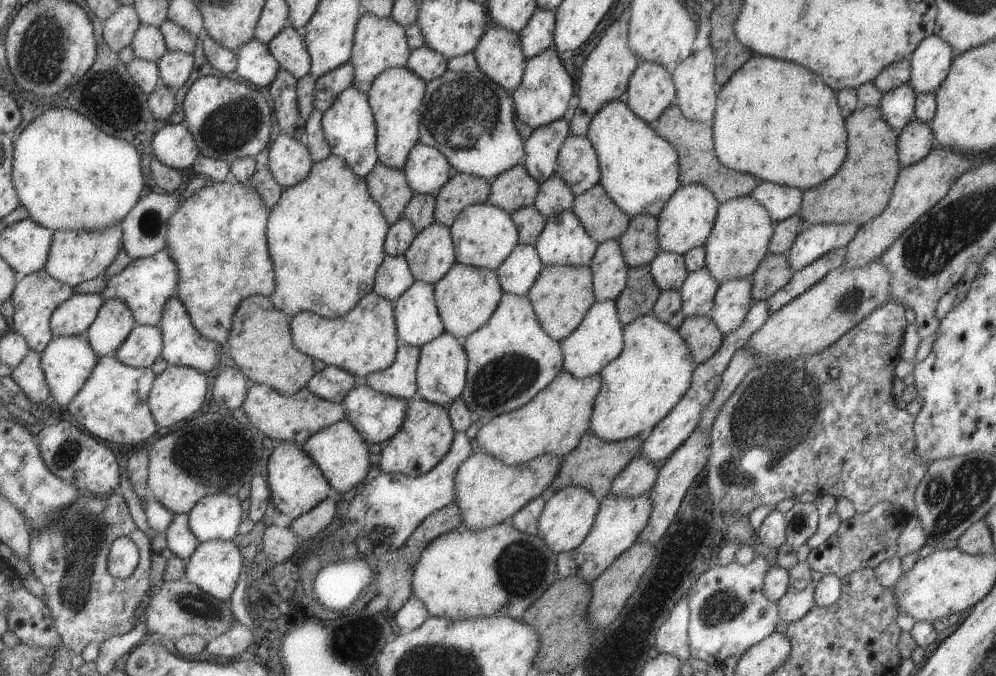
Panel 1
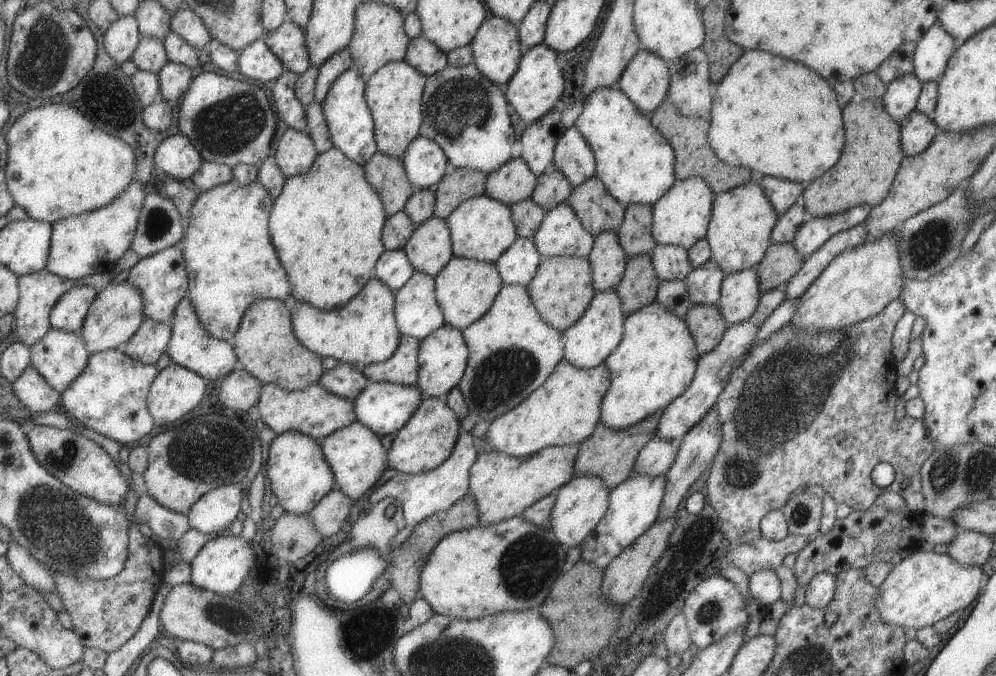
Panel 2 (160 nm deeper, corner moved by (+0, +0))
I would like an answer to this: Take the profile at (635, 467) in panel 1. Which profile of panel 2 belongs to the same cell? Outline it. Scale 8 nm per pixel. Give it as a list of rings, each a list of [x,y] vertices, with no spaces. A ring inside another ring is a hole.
[[[653,437],[639,450],[631,474],[663,476],[671,468],[680,440],[663,440]]]

